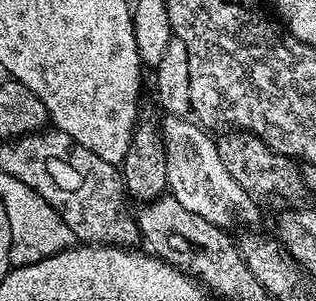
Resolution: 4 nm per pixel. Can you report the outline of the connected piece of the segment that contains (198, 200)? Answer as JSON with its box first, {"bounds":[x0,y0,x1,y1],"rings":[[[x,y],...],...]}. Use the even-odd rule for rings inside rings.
{"bounds":[162,116,257,227],"rings":[[[168,116],[162,122],[168,190],[171,197],[176,198],[182,208],[202,216],[202,220],[210,220],[210,224],[215,226],[231,227],[235,214],[244,222],[254,221],[257,203],[248,198],[246,192],[231,178],[219,156],[217,139],[211,138],[208,135],[211,133],[205,127],[195,121],[188,121],[187,117]]]}

